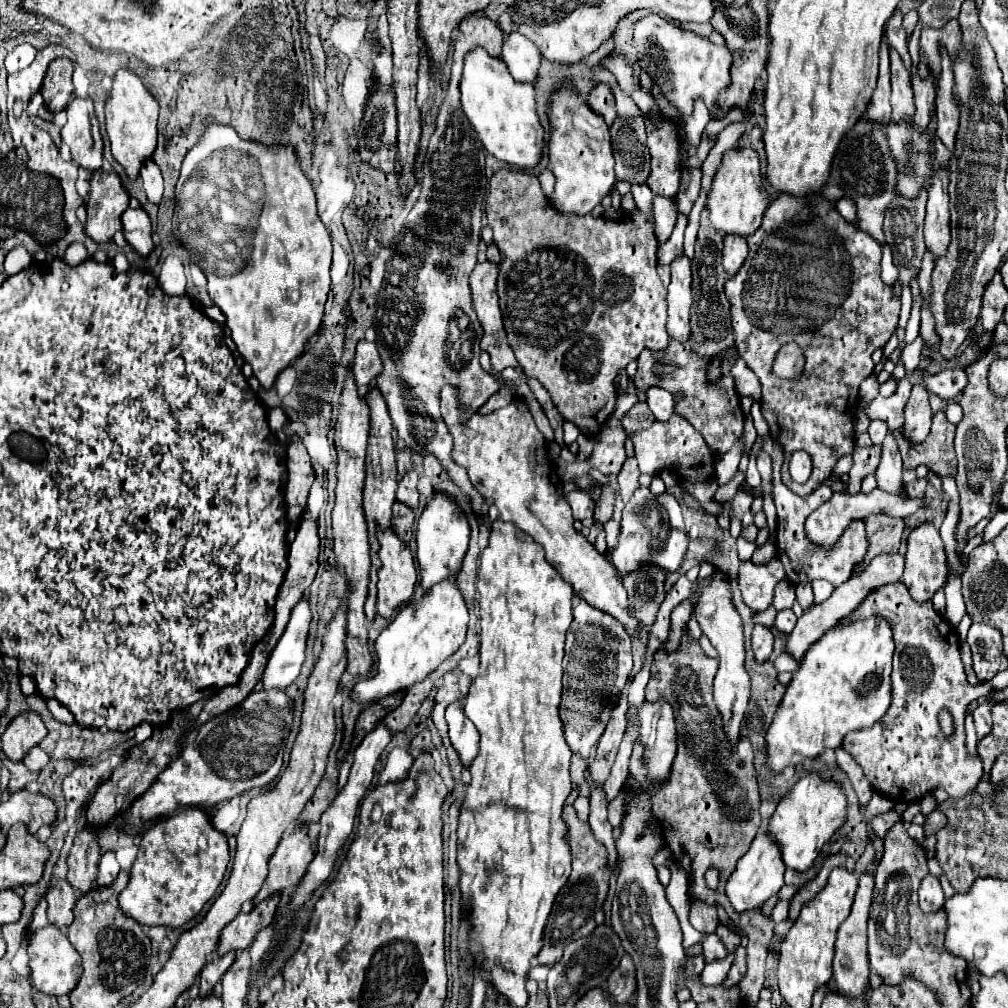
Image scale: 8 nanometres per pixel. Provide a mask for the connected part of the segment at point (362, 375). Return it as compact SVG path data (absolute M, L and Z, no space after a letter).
M360 340L358 348L356 348L356 358L354 358L352 372L356 376L356 384L358 384L358 390L362 394L368 392L370 382L382 372L382 368L384 366L382 366L382 360L380 360L376 344Z

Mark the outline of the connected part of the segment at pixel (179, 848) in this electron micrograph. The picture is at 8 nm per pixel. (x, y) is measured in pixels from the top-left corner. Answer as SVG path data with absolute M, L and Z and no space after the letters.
M182 808L148 826L132 864L130 882L120 894L120 908L142 926L178 928L190 922L216 894L230 862L226 836L218 832L204 810Z

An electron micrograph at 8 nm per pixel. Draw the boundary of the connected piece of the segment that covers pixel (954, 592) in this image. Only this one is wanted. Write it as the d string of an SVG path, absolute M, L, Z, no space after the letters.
M952 574L944 586L944 594L946 594L946 612L944 618L956 628L960 624L960 620L966 614L964 608L964 600L962 600L962 592L960 592L960 576Z

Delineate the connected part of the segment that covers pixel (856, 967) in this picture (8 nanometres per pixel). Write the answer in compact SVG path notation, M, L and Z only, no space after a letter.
M864 872L858 878L858 890L852 904L850 916L840 924L836 938L836 956L834 956L834 982L840 992L848 992L848 996L856 996L856 992L864 992L864 984L868 984L868 950L866 950L866 922L868 908L872 900L874 876Z

